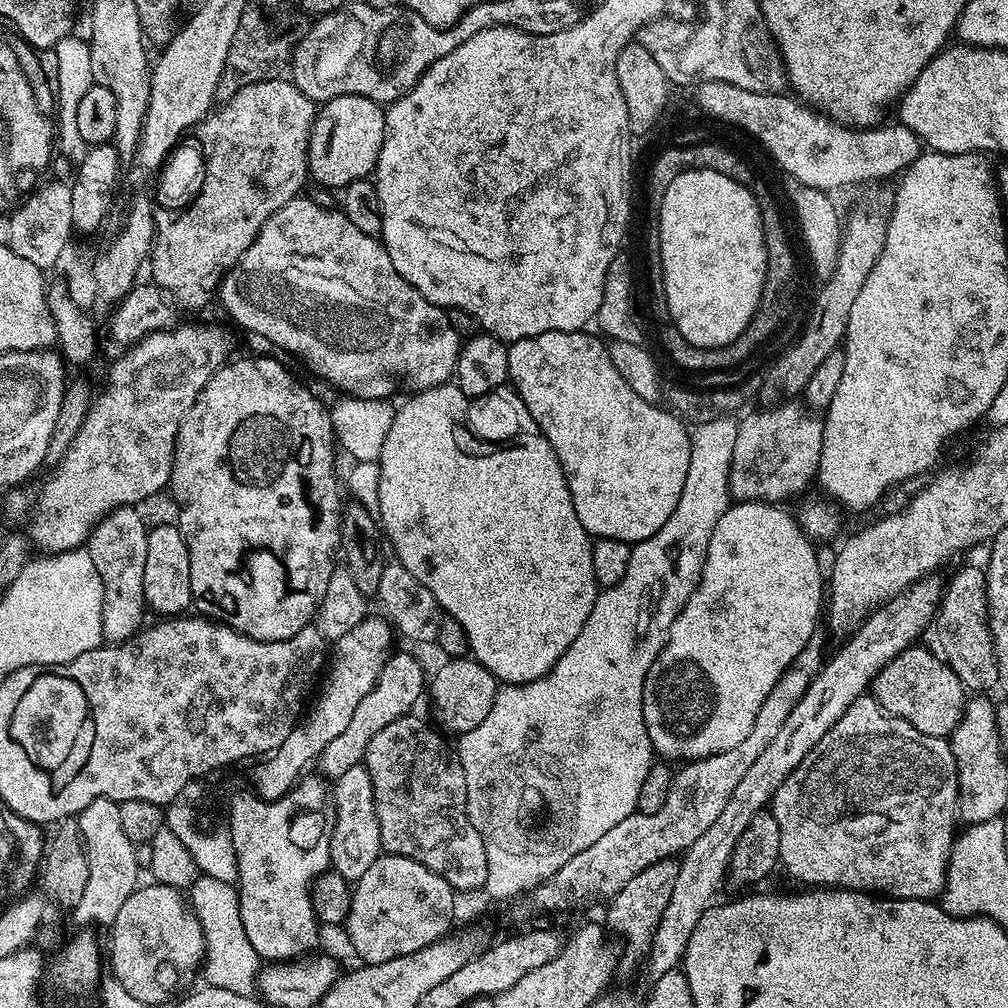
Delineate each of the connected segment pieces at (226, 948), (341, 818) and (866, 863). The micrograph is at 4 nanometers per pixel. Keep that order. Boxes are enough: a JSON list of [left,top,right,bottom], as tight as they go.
[[188,874,260,996],[330,763,382,882],[770,694,960,901]]

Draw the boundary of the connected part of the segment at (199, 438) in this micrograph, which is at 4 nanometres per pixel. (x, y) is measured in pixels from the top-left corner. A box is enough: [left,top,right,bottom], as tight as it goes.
[170,356,342,640]

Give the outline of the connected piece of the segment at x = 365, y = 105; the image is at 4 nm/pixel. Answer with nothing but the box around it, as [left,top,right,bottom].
[308,96,388,190]

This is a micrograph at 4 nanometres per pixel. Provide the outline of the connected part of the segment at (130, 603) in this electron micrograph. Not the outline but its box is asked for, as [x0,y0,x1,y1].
[86,507,149,646]

